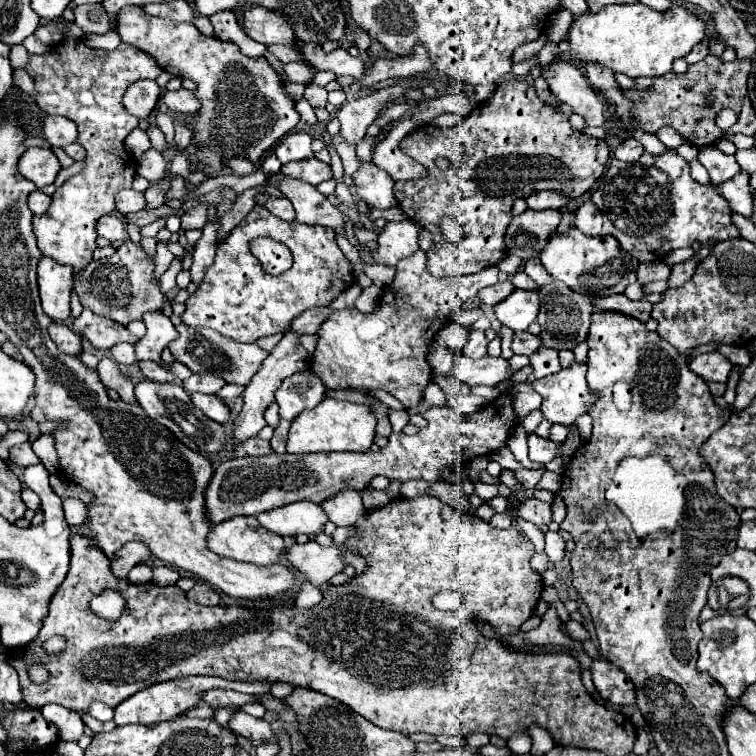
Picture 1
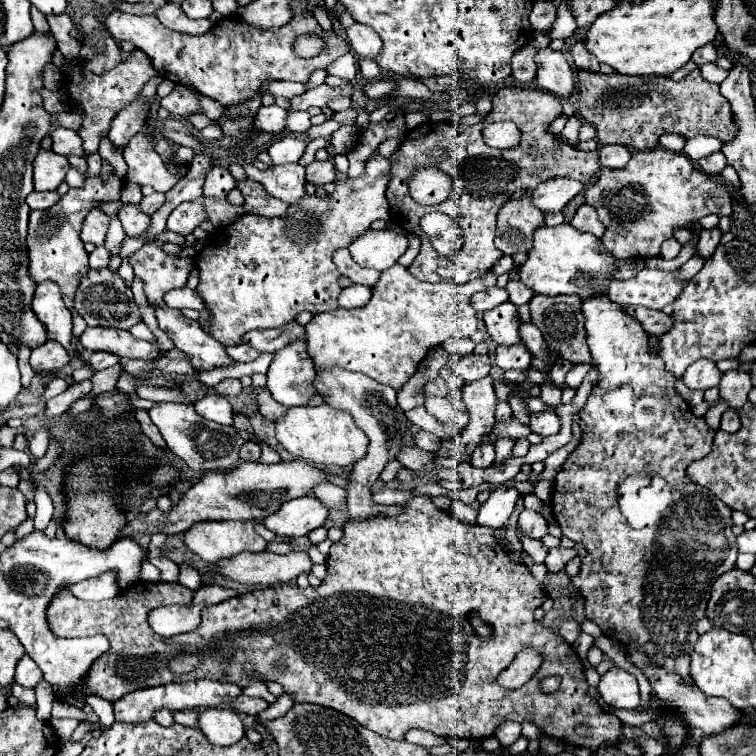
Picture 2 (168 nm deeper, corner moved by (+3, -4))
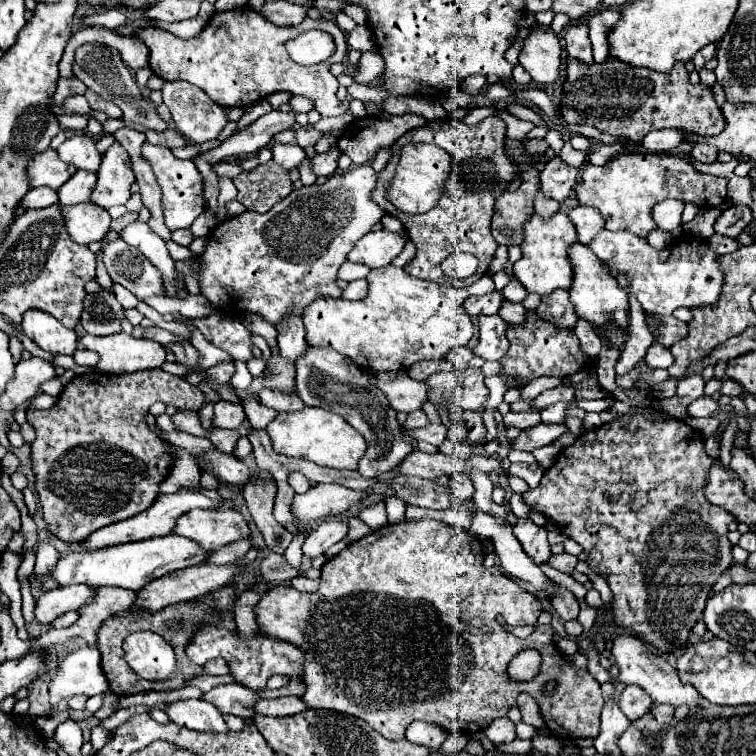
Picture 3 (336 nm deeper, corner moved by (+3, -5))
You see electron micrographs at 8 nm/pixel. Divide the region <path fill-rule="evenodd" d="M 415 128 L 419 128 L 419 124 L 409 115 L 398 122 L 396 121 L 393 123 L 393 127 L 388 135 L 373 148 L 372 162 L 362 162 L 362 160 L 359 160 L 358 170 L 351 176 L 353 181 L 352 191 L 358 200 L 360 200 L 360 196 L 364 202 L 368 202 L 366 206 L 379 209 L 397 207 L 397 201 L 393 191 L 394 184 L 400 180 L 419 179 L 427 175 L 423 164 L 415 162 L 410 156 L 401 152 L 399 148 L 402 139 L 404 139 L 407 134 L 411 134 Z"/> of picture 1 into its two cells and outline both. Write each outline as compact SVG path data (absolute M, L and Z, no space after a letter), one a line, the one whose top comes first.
M407 115L393 123L393 127L372 152L372 163L386 171L394 183L400 180L412 180L427 175L423 164L415 162L410 156L400 151L402 139L419 128L418 122Z
M359 160L359 167L351 176L353 181L352 191L356 198L362 198L368 202L366 206L379 209L397 207L396 197L394 197L393 186L388 173L373 164L372 162L362 162Z

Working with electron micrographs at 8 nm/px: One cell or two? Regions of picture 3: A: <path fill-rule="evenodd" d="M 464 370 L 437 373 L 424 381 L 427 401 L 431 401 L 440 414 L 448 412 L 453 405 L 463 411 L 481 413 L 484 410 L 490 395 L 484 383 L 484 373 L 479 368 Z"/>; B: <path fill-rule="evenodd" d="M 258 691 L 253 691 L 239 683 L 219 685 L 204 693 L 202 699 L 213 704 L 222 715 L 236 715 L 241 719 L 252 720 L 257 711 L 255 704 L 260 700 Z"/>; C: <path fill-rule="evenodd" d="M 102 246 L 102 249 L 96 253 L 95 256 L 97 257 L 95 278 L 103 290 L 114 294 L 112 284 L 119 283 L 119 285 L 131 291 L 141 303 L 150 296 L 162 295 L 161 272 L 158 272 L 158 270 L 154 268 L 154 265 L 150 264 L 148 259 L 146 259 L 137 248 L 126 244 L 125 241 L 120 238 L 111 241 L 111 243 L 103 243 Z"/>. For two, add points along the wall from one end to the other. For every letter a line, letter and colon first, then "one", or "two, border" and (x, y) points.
A: one
B: one
C: two, border (100, 251), (102, 252), (102, 264), (112, 283)

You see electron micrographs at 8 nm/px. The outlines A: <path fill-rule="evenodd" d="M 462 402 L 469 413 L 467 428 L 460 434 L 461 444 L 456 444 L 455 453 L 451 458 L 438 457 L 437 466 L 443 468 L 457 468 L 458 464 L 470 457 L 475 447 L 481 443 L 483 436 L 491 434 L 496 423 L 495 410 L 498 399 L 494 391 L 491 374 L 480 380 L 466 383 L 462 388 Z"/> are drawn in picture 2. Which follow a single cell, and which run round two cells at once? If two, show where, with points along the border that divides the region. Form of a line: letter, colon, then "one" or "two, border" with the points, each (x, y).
A: one

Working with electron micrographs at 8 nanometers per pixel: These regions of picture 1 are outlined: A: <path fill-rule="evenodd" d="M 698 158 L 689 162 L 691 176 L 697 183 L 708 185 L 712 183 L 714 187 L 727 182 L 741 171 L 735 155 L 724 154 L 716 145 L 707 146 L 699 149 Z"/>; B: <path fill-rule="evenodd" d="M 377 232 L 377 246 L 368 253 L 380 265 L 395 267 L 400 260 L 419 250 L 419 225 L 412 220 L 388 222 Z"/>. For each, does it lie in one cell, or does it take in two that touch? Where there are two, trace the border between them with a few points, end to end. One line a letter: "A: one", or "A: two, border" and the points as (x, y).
A: two, border (697, 159), (707, 171), (711, 182)
B: one

